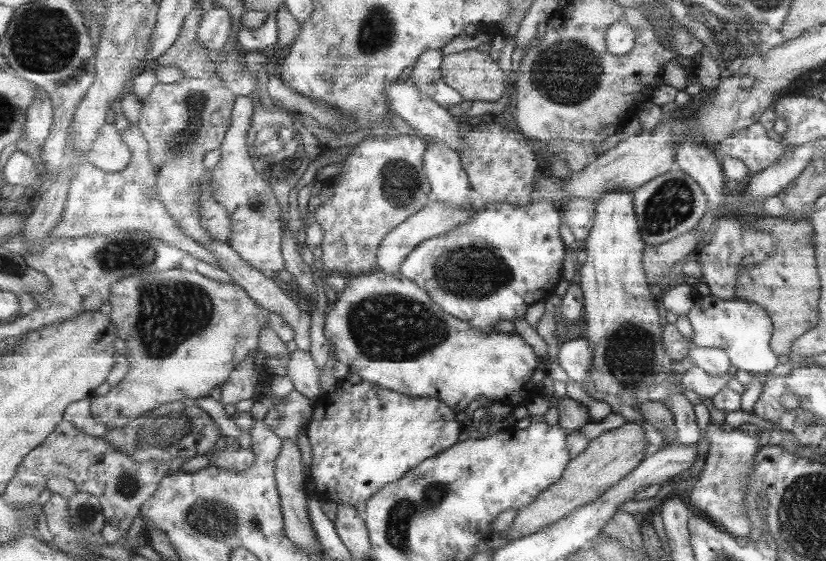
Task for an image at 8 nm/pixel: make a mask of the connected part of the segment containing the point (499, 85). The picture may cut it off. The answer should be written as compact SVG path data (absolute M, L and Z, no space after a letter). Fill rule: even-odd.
M479 50L445 55L443 80L465 98L477 102L497 102L507 94L505 72L489 54Z

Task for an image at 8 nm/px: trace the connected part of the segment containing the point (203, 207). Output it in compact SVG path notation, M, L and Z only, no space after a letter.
M201 191L200 217L208 233L218 241L228 243L232 237L232 220L225 205L217 202L207 191Z

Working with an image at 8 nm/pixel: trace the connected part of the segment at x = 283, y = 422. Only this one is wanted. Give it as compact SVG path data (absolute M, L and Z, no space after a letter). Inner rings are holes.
M293 390L293 392L290 392L285 398L281 400L280 404L281 407L279 408L279 411L281 416L277 421L278 424L275 427L269 426L269 428L273 428L275 434L277 434L277 436L279 436L279 438L285 442L286 440L289 440L289 438L295 439L300 425L304 424L307 426L312 420L315 401L309 400L297 391Z

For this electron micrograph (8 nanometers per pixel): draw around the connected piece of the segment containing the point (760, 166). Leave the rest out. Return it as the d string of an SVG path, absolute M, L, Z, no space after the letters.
M755 121L724 138L713 150L718 159L725 155L740 160L749 169L749 180L751 175L763 171L768 164L780 159L786 148Z

